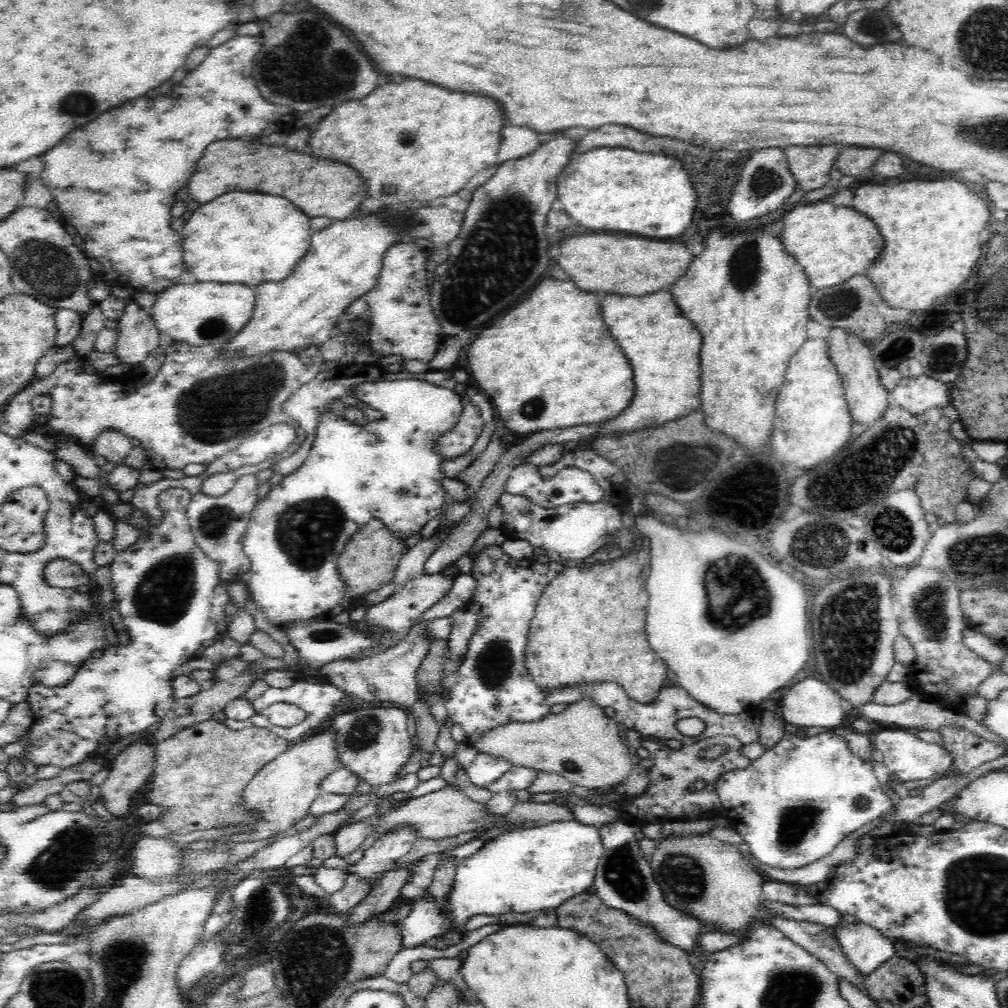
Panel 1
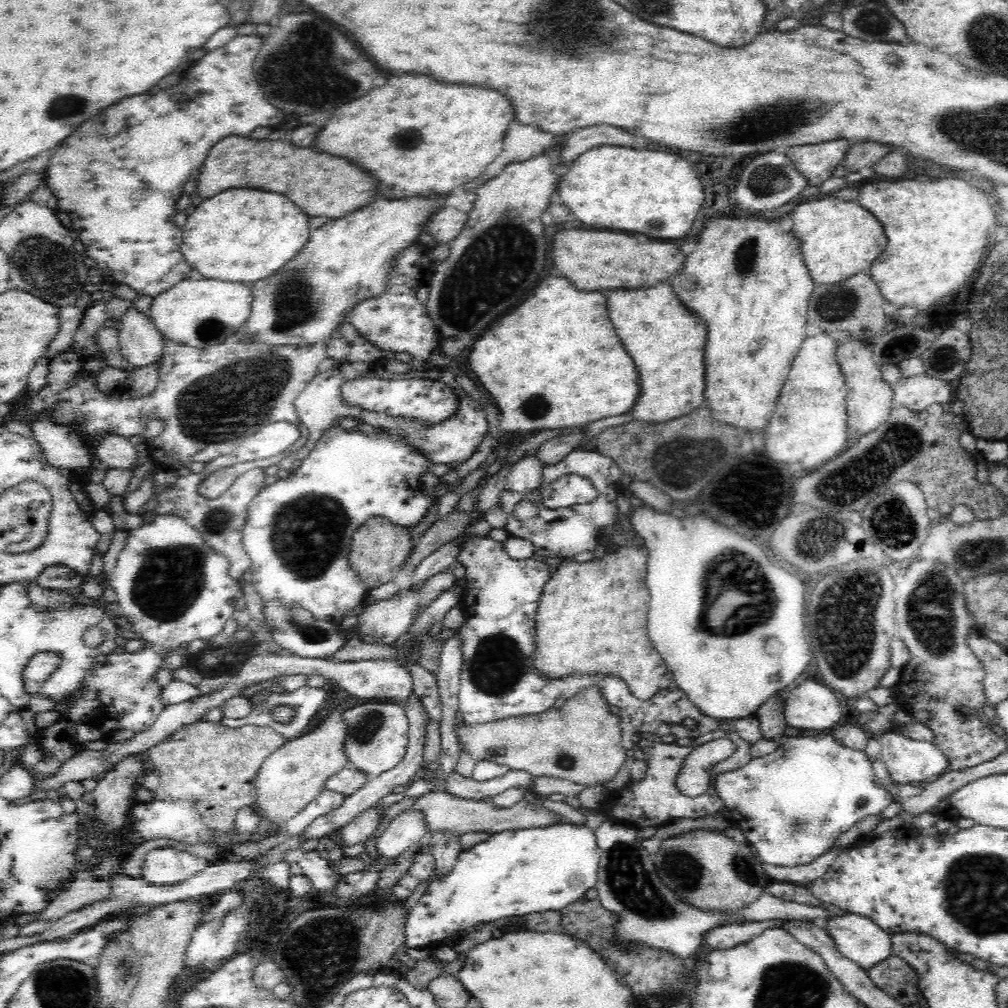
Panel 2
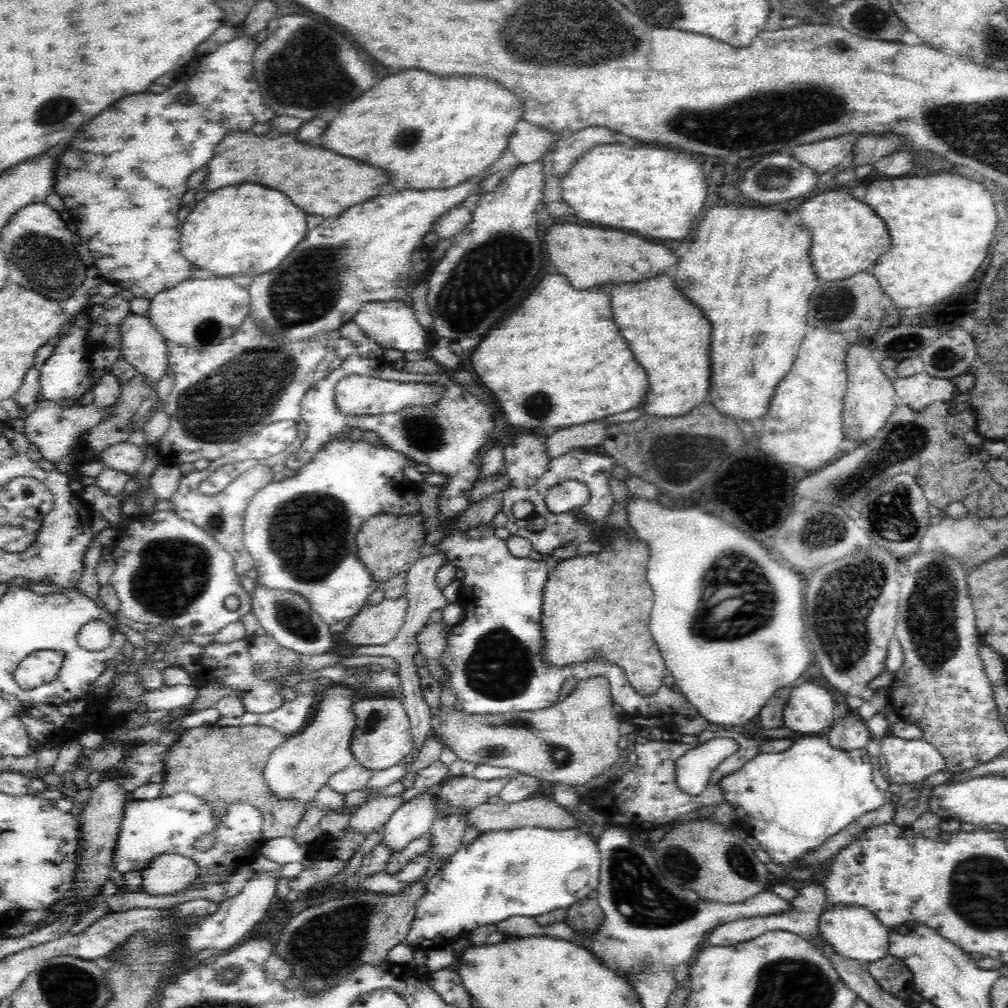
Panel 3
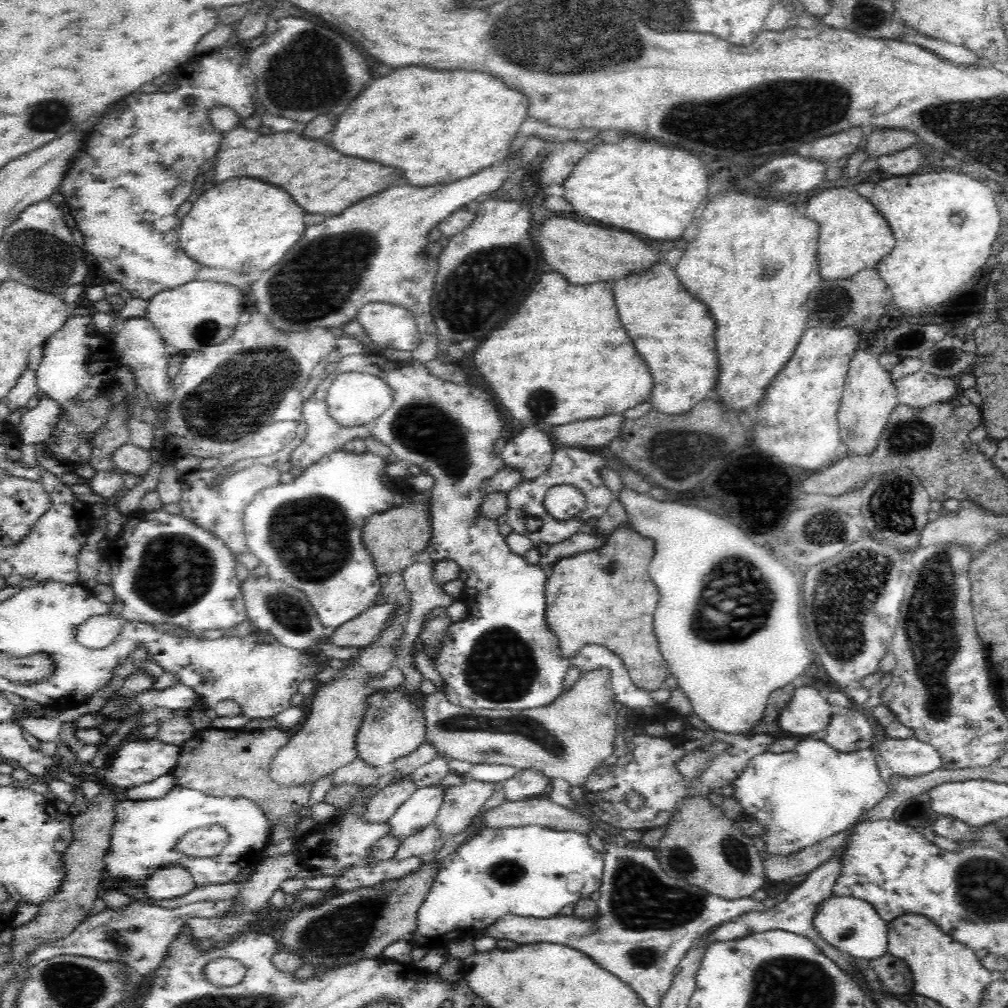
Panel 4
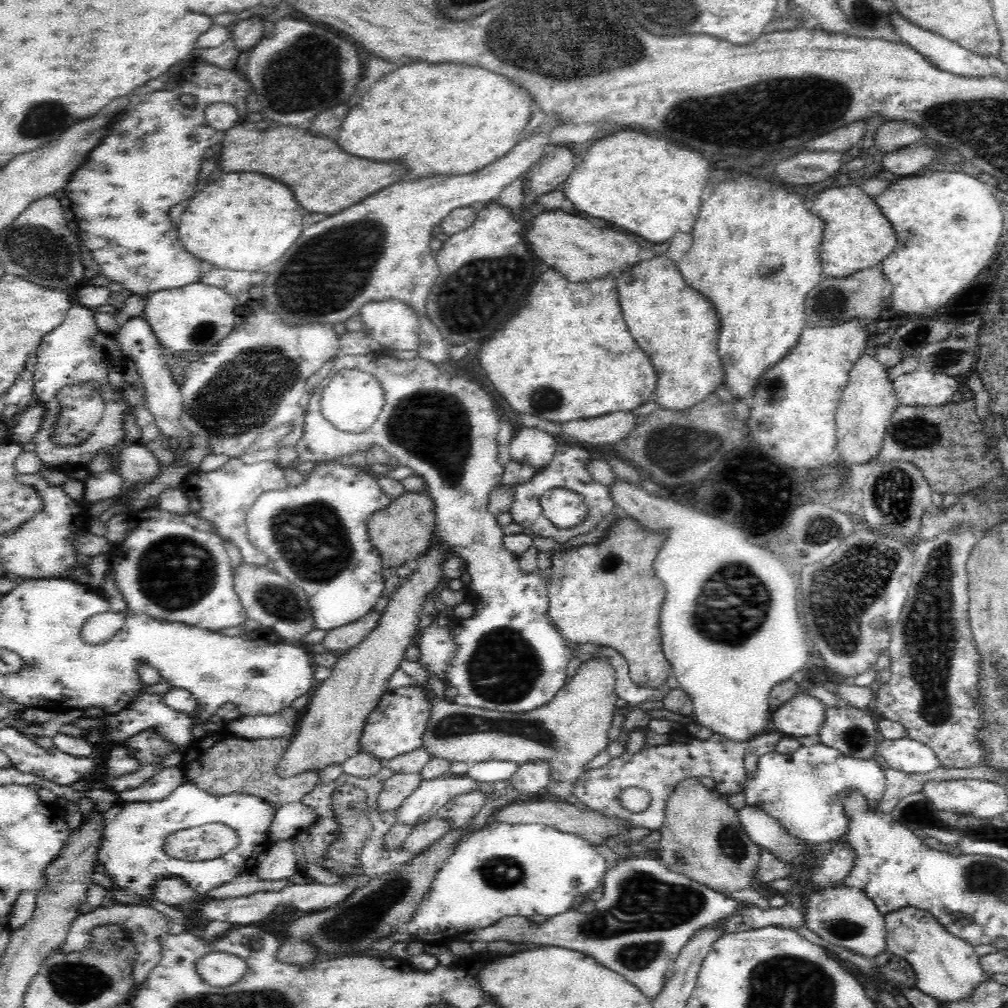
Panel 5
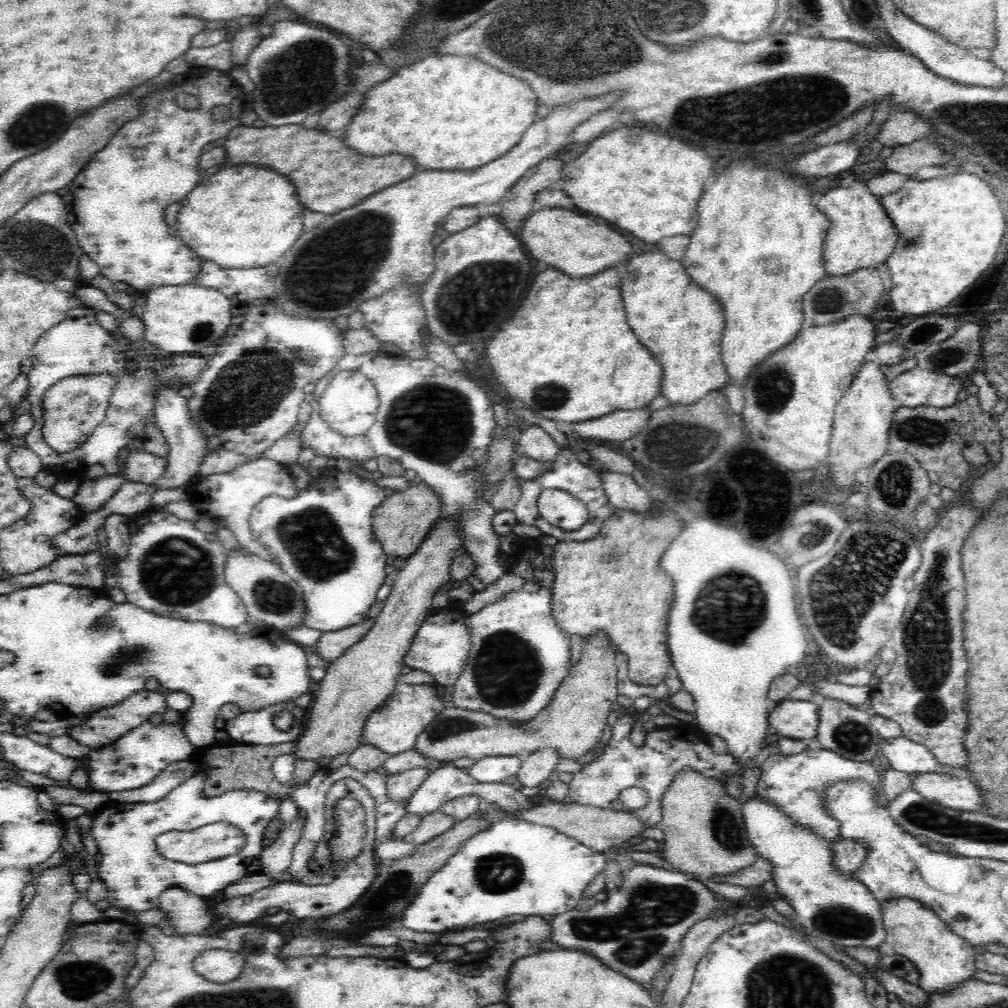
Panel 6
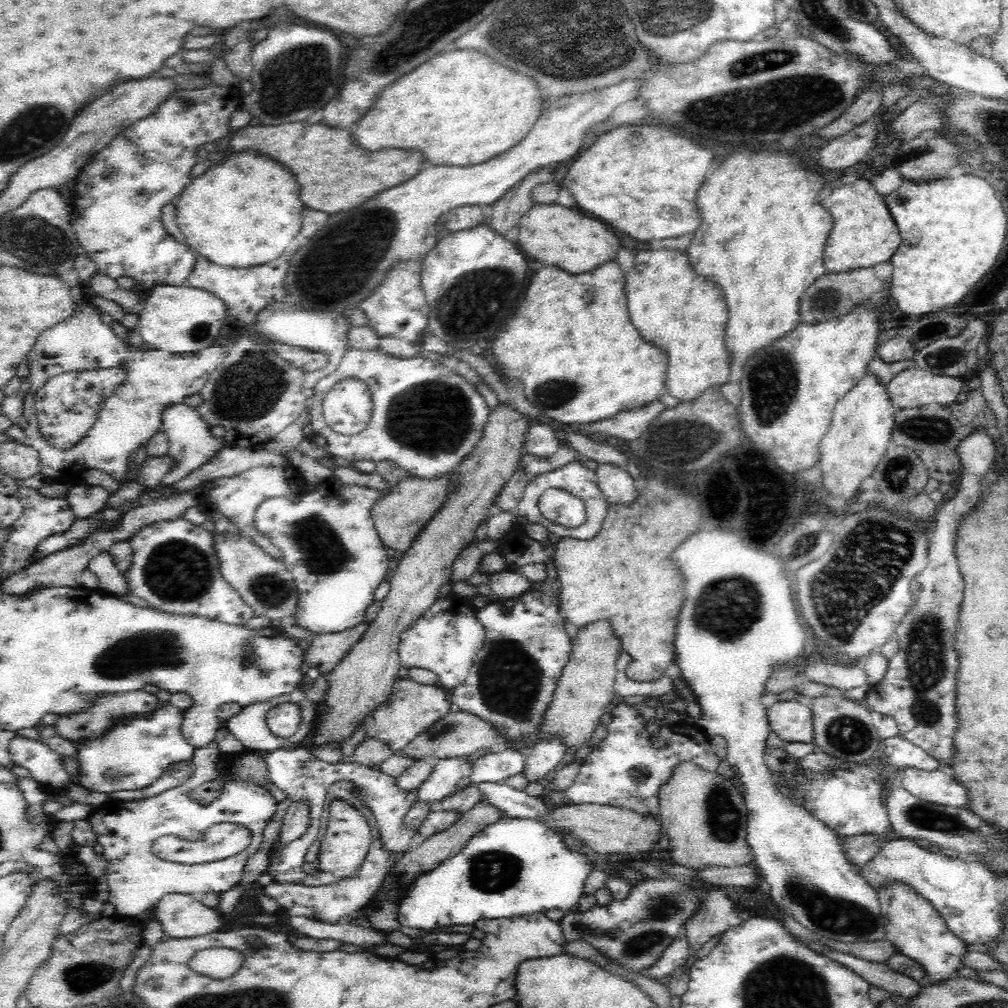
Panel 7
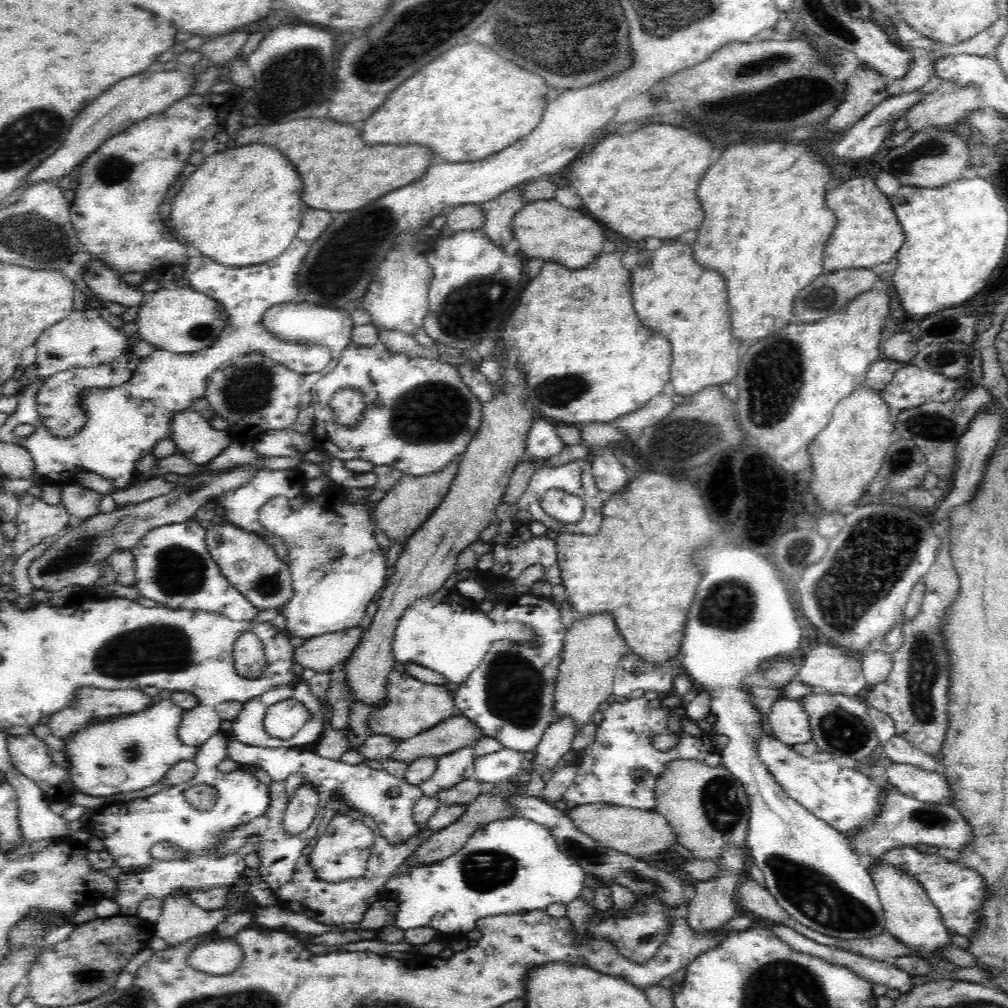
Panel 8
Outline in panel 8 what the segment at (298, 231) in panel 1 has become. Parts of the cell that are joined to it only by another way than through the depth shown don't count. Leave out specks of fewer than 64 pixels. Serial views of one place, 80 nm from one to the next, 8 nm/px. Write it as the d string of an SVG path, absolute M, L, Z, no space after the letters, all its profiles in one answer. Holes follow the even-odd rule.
M268 144L236 146L206 156L184 180L170 210L170 222L203 256L232 267L275 260L296 238L302 214L302 178L290 158Z

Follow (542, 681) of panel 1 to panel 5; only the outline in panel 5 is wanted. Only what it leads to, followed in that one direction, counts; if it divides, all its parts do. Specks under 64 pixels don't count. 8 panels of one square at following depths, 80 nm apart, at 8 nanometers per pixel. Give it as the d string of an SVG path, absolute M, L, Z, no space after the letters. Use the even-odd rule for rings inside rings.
M620 515L595 543L575 547L556 548L552 553L551 578L548 582L549 612L570 648L593 644L621 652L629 665L629 676L643 687L661 687L672 674L670 662L664 654L661 615L666 601L666 584L656 576L654 560L668 540L668 529L649 529L628 515Z

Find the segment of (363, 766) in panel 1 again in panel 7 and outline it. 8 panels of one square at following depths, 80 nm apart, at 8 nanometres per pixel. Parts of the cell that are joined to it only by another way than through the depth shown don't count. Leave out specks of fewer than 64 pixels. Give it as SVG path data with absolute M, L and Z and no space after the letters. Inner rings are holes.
M410 678L396 680L392 685L390 696L363 718L366 738L382 740L392 750L399 752L421 732L428 730L432 724L450 714L450 693L451 691L439 684L419 684Z

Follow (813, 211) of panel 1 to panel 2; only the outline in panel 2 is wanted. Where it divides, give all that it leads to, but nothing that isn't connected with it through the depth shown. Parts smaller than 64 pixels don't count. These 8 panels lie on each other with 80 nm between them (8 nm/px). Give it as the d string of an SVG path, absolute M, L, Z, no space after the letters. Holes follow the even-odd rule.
M836 194L808 197L796 210L793 210L790 216L794 216L792 218L794 229L796 229L796 235L802 239L804 261L810 269L810 276L814 279L815 287L840 282L859 272L868 273L874 260L888 246L888 236L884 232L882 222L864 206L860 206L858 200L856 202L844 200Z

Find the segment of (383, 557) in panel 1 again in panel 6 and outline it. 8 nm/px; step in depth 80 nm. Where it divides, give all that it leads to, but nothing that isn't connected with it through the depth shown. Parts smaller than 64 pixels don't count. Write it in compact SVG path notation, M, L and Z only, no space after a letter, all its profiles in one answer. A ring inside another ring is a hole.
M411 482L400 491L395 491L386 498L372 511L372 528L378 541L382 543L382 548L388 554L390 560L407 558L424 540L427 532L441 516L443 496L436 491L432 485L422 482Z

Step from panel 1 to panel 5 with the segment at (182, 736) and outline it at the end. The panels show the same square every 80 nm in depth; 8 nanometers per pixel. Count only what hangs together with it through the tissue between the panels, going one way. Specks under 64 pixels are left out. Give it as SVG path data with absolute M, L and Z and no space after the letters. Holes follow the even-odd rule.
M213 732L211 736L204 738L201 742L192 742L191 748L184 754L182 764L186 769L186 780L194 781L200 788L214 796L222 796L231 792L248 793L263 797L264 800L275 804L276 809L287 802L301 802L301 798L312 791L312 787L318 780L319 769L310 771L300 771L295 775L282 778L278 775L278 764L284 754L291 746L292 740L273 739L273 740L246 740L236 738L228 732Z

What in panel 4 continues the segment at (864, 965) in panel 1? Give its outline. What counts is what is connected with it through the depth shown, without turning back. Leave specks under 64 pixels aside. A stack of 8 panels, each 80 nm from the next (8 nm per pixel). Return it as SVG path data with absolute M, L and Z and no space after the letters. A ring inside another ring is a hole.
M830 895L826 897L815 910L812 926L822 940L843 950L853 958L872 960L887 953L887 922L878 914L874 906L862 897L854 895Z

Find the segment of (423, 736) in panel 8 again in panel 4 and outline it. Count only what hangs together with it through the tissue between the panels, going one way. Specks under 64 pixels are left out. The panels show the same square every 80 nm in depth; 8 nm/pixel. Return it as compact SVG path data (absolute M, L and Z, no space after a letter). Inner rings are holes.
M610 668L588 670L581 673L574 685L562 691L550 704L526 710L466 708L448 701L443 690L434 692L423 699L426 742L434 747L438 757L465 760L473 764L509 764L518 770L526 767L542 769L550 778L562 778L570 786L580 787L595 768L614 754L618 712L614 707L617 697L614 694L612 678Z

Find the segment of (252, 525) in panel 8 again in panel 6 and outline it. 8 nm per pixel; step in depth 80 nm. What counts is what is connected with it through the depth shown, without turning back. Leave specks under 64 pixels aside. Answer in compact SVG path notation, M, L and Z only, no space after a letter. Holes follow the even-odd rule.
M262 456L259 460L251 461L248 466L242 466L228 474L212 474L206 478L195 478L187 487L187 498L190 504L200 509L211 520L220 522L230 528L242 549L252 551L266 560L274 560L276 551L262 543L254 536L250 528L250 516L256 504L270 495L278 495L286 499L296 498L300 491L290 474L289 465L285 465Z

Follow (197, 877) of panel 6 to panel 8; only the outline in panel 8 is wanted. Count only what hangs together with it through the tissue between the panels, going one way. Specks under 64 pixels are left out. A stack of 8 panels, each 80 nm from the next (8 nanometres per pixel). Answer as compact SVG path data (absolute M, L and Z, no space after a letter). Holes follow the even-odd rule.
M220 730L204 745L200 746L194 762L197 773L186 782L170 786L153 795L128 801L116 801L94 810L87 823L92 837L101 839L105 850L112 854L115 867L122 871L130 868L146 868L144 873L135 876L118 877L118 896L114 898L120 905L123 915L136 915L137 904L145 896L154 895L164 898L176 889L205 889L215 886L231 888L233 882L246 869L244 857L254 853L259 844L257 835L248 835L244 844L233 851L218 853L218 846L226 832L248 824L260 816L269 805L269 790L266 784L256 779L252 772L236 769L220 772L218 763L228 757L231 738ZM208 785L217 792L217 801L212 810L200 812L186 802L185 791L198 786ZM168 842L185 859L156 859L151 850L156 844Z

